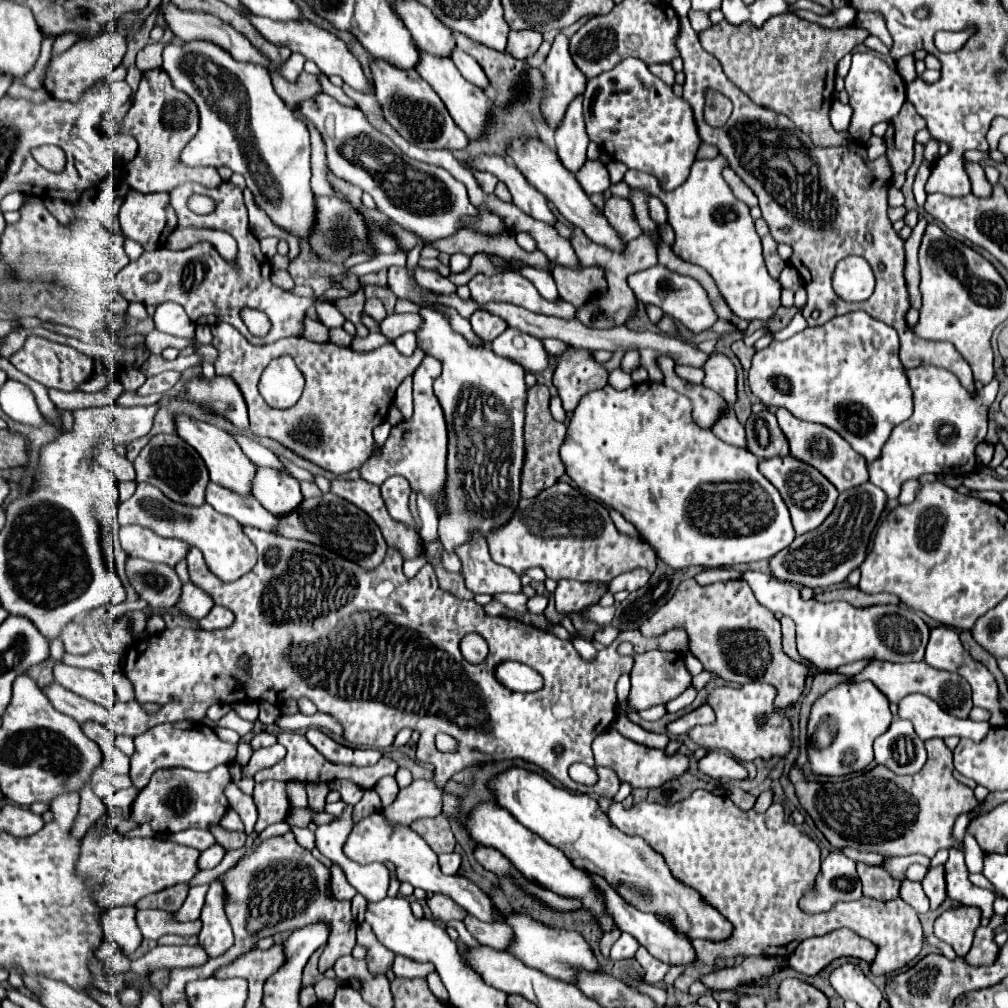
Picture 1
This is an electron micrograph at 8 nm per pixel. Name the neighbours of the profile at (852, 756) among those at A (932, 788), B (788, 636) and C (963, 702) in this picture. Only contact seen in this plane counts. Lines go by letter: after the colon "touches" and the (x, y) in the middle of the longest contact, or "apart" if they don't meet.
A: touches (855, 772)
B: apart
C: touches (873, 685)

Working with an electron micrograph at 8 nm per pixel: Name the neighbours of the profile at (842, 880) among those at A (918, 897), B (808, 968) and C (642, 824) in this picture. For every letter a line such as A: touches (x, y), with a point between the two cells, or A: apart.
A: apart
B: apart
C: touches (826, 911)

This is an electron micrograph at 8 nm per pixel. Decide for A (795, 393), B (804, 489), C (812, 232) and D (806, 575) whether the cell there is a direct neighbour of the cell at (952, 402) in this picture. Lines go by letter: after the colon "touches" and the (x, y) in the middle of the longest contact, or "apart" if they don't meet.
A: touches (902, 421)
B: apart
C: touches (949, 371)
D: touches (879, 487)

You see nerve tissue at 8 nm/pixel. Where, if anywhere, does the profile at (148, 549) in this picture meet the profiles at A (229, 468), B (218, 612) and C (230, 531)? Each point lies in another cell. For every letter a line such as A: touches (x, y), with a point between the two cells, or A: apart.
A: apart
B: apart
C: touches (157, 532)

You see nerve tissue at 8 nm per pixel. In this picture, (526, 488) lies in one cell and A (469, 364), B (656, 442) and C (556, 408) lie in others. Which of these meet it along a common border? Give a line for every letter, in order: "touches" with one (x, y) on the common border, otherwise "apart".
A: touches (523, 443)
B: touches (559, 450)
C: touches (551, 413)

